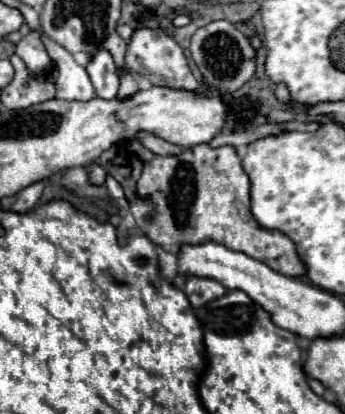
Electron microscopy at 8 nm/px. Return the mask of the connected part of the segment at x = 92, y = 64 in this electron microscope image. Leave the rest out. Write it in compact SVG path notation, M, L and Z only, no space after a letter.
M99 49L93 59L87 63L87 73L91 77L95 95L101 99L113 99L119 89L119 73L109 51Z

